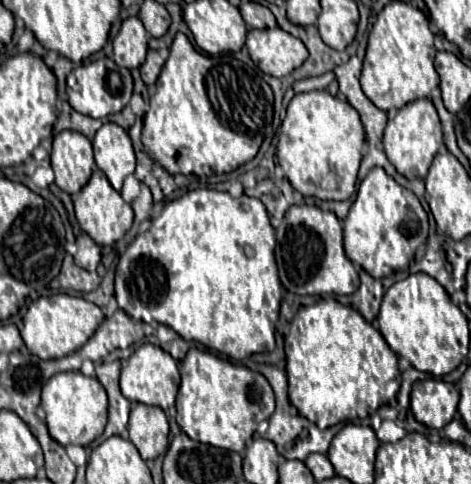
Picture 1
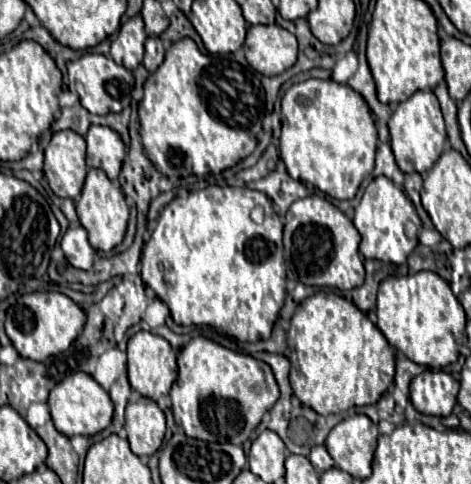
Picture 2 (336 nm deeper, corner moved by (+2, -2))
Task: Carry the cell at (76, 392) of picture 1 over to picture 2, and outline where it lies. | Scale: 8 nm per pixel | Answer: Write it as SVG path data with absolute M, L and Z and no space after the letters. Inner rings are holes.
M74 373L68 375L64 381L60 381L52 391L48 399L48 407L52 413L52 421L60 433L66 437L74 435L96 435L104 431L110 425L112 419L112 399L108 391L104 391L88 373Z

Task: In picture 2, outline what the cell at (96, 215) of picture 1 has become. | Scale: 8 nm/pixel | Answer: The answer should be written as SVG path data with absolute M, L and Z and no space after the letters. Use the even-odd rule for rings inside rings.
M88 169L86 175L86 183L82 187L82 193L76 201L76 213L78 219L82 223L82 227L88 231L88 239L90 245L98 251L110 251L116 245L122 243L124 233L126 233L126 225L128 225L128 205L124 201L124 195L120 191L120 187L116 187L104 171L100 169Z

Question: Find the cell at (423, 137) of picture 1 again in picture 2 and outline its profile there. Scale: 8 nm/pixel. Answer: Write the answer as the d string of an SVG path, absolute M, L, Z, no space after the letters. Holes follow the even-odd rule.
M416 91L410 99L400 103L388 121L388 129L396 163L404 173L418 171L420 175L424 175L444 151L444 141L446 141L444 117L440 111L440 103L432 91Z

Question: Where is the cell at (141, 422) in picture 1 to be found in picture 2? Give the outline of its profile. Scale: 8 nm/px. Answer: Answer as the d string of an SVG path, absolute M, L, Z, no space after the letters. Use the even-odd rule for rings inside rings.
M140 397L136 403L126 405L126 423L124 429L128 433L128 441L132 451L138 457L150 457L162 445L166 421L162 409L156 401L148 397Z

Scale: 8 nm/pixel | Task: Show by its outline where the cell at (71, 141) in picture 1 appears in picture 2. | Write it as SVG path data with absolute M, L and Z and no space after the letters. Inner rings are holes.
M66 129L52 135L52 141L44 151L44 175L58 197L74 199L80 195L88 171L84 153L86 143L78 133Z

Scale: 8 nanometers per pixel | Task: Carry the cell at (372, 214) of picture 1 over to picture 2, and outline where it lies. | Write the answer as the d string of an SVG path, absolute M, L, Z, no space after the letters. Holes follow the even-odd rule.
M380 175L366 187L364 197L354 213L354 227L362 237L360 253L366 259L380 259L384 263L402 265L418 245L418 231L422 221L406 193L398 189L390 179Z

